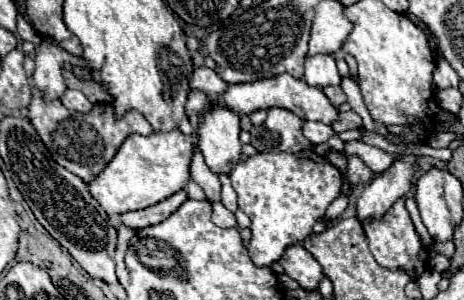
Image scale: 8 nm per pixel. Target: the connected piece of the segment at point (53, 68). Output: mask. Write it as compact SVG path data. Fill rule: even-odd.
M42 40L36 52L36 70L34 70L34 86L42 92L42 100L58 100L66 92L66 84L62 78L62 64L68 62L86 70L86 61L79 56L71 55L50 40Z

